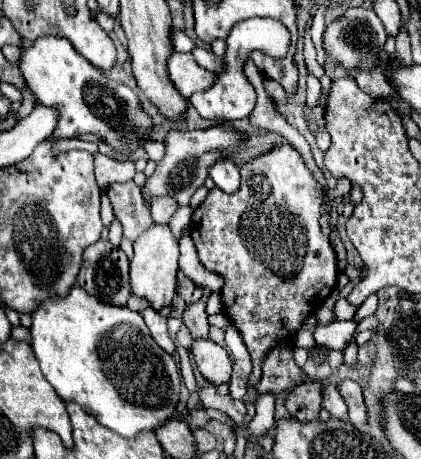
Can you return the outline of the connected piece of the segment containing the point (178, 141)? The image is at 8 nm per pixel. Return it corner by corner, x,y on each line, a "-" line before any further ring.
231,122
227,124
215,124
205,130
193,130
193,132
169,132
165,146
165,158
157,166
155,174
147,180
147,186
143,190
143,198
149,202
149,196
153,194
173,194
175,198
181,198
181,204
187,206
193,192
203,186
205,178
209,176
209,168
219,160
219,158
231,158
233,154
239,152
241,146
247,144
245,132
237,130

